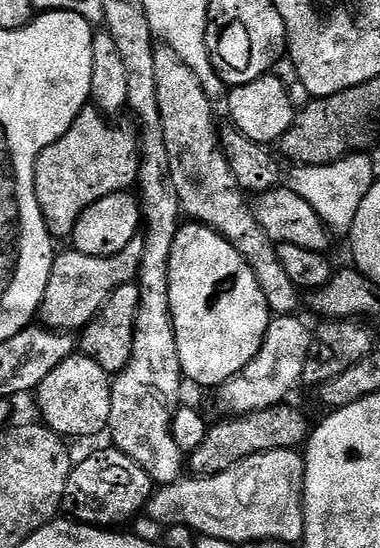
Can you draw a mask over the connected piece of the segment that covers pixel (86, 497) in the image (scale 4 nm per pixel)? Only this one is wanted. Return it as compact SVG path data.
M116 448L101 450L90 458L78 461L69 473L67 488L63 492L61 510L72 521L80 522L82 526L98 528L121 528L124 522L129 522L137 513L144 511L153 495L155 484L126 454Z

